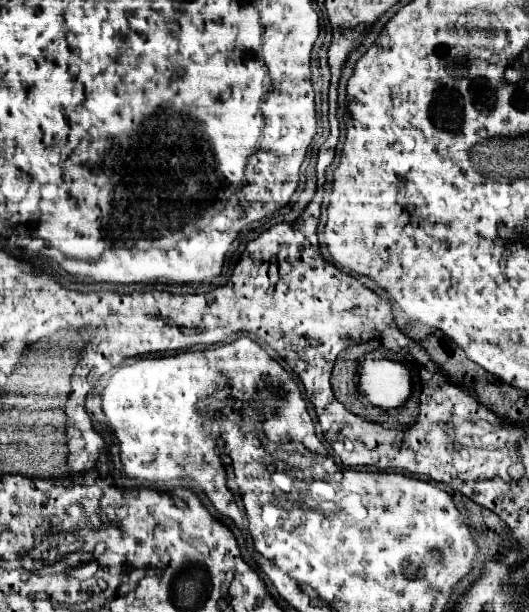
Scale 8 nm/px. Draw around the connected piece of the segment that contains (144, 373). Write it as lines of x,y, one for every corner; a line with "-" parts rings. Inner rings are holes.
247,336
240,337
234,342
212,347
210,350
202,352
184,352
184,354
174,354
174,356
162,356
162,358
150,358
144,356
134,364
120,366
108,380
108,386
102,392
102,410
108,418
108,424
112,426
114,436
118,438
120,446
120,462
122,462
122,472
128,478
134,480
148,480
148,482
170,482
178,478
192,478
196,480
196,486
210,498
214,508
218,502
224,502
230,506
228,514
230,516
240,516
238,502
234,502
234,496
230,490
226,490
226,474
222,474
222,460
220,452
214,444
212,438
212,428
210,422
204,422
198,412
196,412
196,400
204,396
216,396
216,398
250,398
254,390
258,388
258,380
262,372
270,372
282,378
282,382
288,388
288,402
278,408
278,418
268,418
266,422
266,434
270,436
272,442
286,443
304,440
306,434
310,434
310,442
318,442
318,438
312,438
314,434
314,424
306,412
306,404
302,400
302,394
294,382
286,382
284,378
284,368
274,362
268,354
253,340

